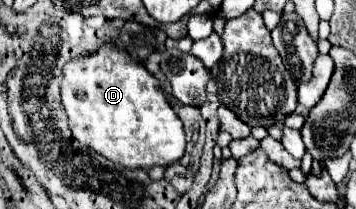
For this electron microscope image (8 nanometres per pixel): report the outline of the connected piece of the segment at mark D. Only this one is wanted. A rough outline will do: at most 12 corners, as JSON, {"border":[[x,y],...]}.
{"border":[[103,44],[65,64],[81,144],[125,168],[171,166],[183,124],[141,62]]}

